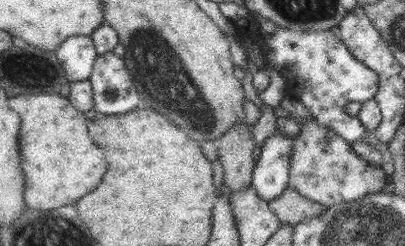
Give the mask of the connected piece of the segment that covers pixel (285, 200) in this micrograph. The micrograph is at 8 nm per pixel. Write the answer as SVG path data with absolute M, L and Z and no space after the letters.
M288 186L278 198L269 202L269 209L279 218L282 224L293 227L304 219L322 214L326 207L302 196Z

